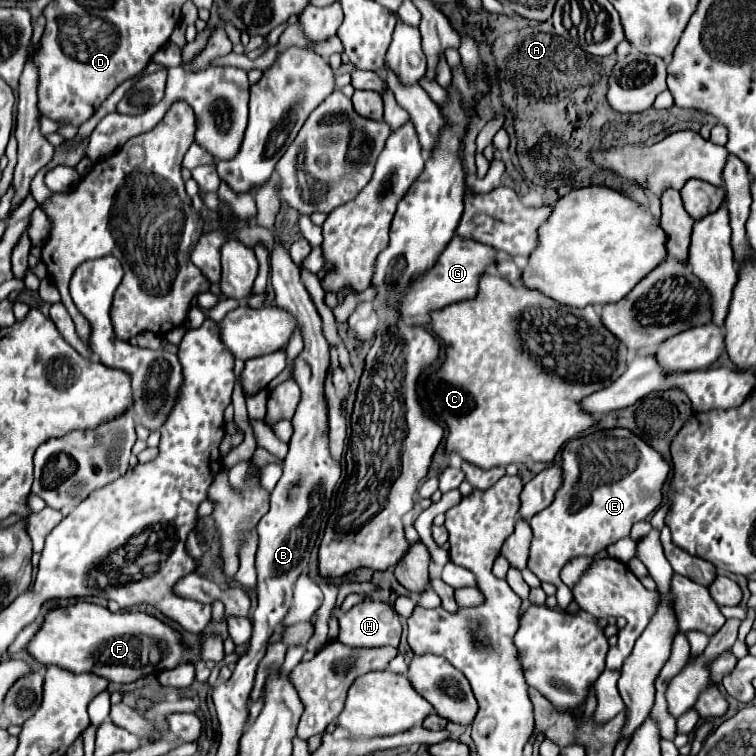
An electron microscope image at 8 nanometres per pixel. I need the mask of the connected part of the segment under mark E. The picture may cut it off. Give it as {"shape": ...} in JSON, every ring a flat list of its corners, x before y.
{"shape":[[603,429,573,439,565,445,561,459,563,485,553,503,529,521,533,541,527,567,541,581,557,587,557,607,565,609,573,595,559,579,561,569,577,557,595,557,615,541,629,537,633,523,645,519,661,503,661,487,669,475,669,465,627,429]]}

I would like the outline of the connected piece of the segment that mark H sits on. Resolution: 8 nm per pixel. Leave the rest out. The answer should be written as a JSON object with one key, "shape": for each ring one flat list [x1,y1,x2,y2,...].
{"shape":[[367,599,339,615,339,641,349,647,399,647,401,615,391,603]]}

